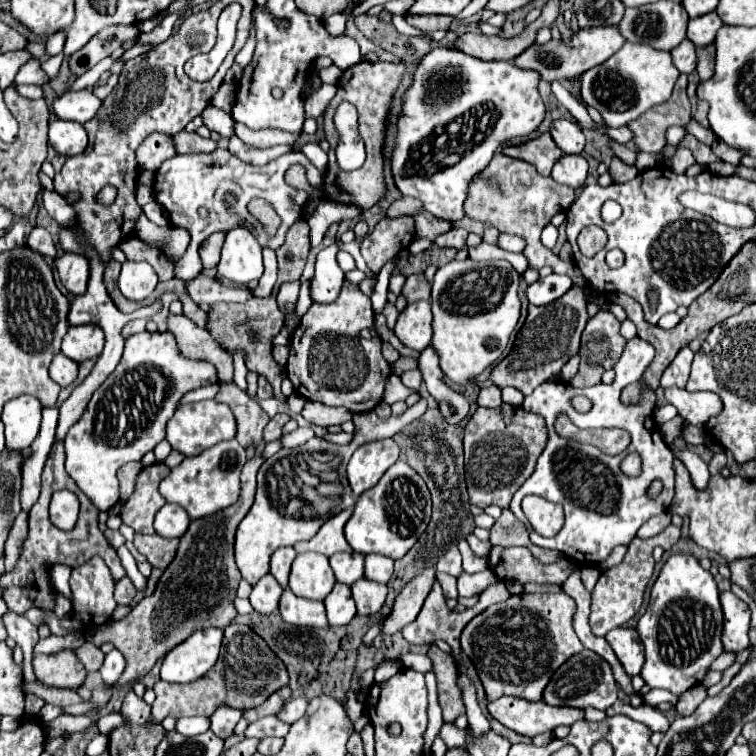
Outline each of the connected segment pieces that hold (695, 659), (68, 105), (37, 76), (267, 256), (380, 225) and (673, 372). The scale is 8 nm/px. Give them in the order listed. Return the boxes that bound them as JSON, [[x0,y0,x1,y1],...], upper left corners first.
[[637,554,723,696],[53,90,101,124],[15,60,51,86],[253,248,277,298],[361,216,415,274],[661,348,693,388]]

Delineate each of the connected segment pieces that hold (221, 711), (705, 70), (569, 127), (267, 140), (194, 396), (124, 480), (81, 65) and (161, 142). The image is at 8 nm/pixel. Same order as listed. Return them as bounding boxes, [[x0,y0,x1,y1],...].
[[211,706,241,738],[697,46,715,80],[551,118,585,154],[235,124,299,148],[181,384,219,404],[117,462,143,500],[69,26,139,76],[137,132,175,170]]

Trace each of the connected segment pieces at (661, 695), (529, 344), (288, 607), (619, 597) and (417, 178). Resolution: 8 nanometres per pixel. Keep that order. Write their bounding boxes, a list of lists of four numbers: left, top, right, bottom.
[[645,690,677,706],[489,286,587,396],[279,590,327,628],[591,526,679,634],[393,46,545,222]]

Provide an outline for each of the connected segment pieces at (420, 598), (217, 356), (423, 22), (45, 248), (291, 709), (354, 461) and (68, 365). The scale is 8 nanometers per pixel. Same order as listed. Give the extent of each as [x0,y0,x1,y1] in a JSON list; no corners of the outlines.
[[381,568,435,636],[167,314,233,382],[405,14,451,34],[27,228,57,258],[277,698,309,724],[347,438,399,498],[49,354,77,386]]

